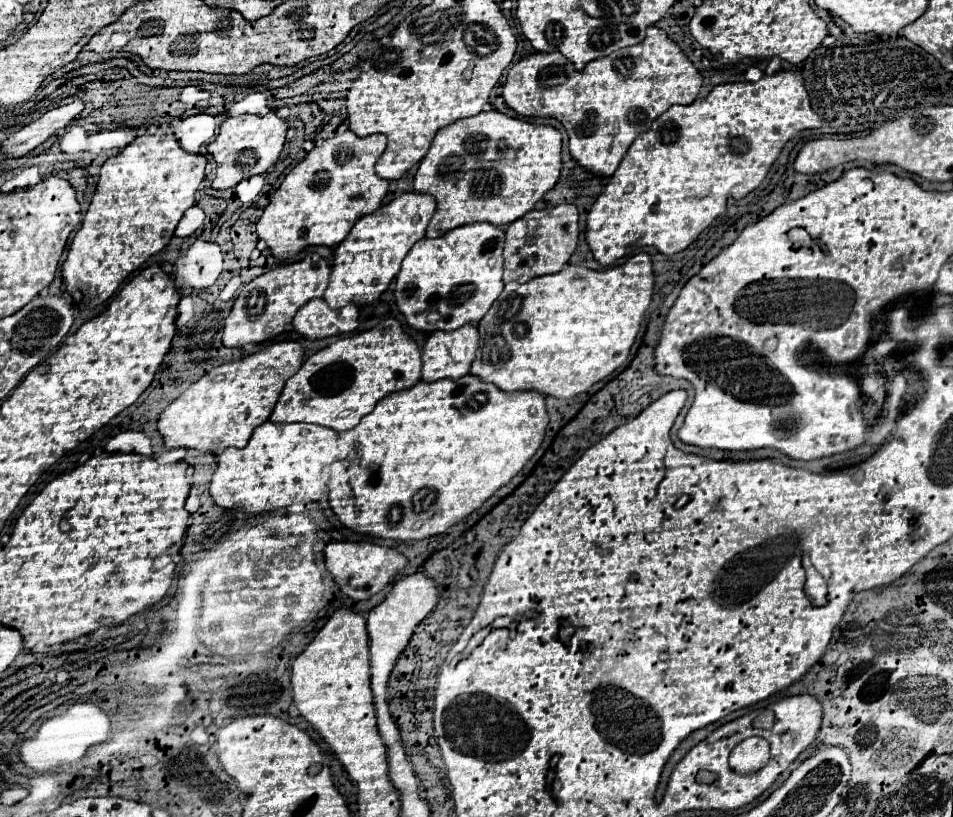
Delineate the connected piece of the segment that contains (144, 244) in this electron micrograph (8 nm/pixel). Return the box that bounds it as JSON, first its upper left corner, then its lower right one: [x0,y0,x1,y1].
[62,128,208,306]

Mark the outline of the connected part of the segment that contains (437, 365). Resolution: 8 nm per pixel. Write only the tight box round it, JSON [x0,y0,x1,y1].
[422,324,478,380]

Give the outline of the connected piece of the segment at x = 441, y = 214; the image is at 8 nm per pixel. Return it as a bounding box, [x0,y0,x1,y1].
[414,110,562,238]

